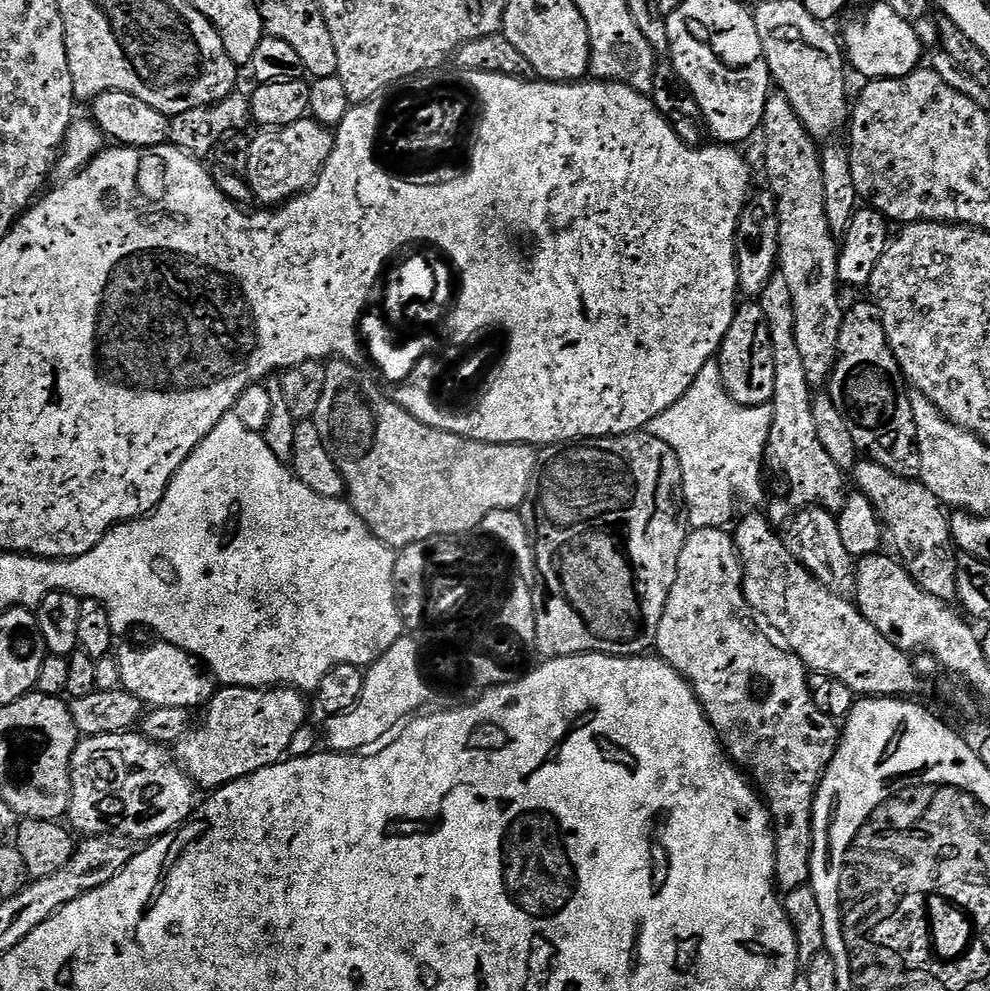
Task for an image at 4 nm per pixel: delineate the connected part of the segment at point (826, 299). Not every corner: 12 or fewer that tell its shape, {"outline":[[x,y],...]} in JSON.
{"outline":[[779,90],[764,103],[778,272],[809,385],[845,309],[821,149]]}

